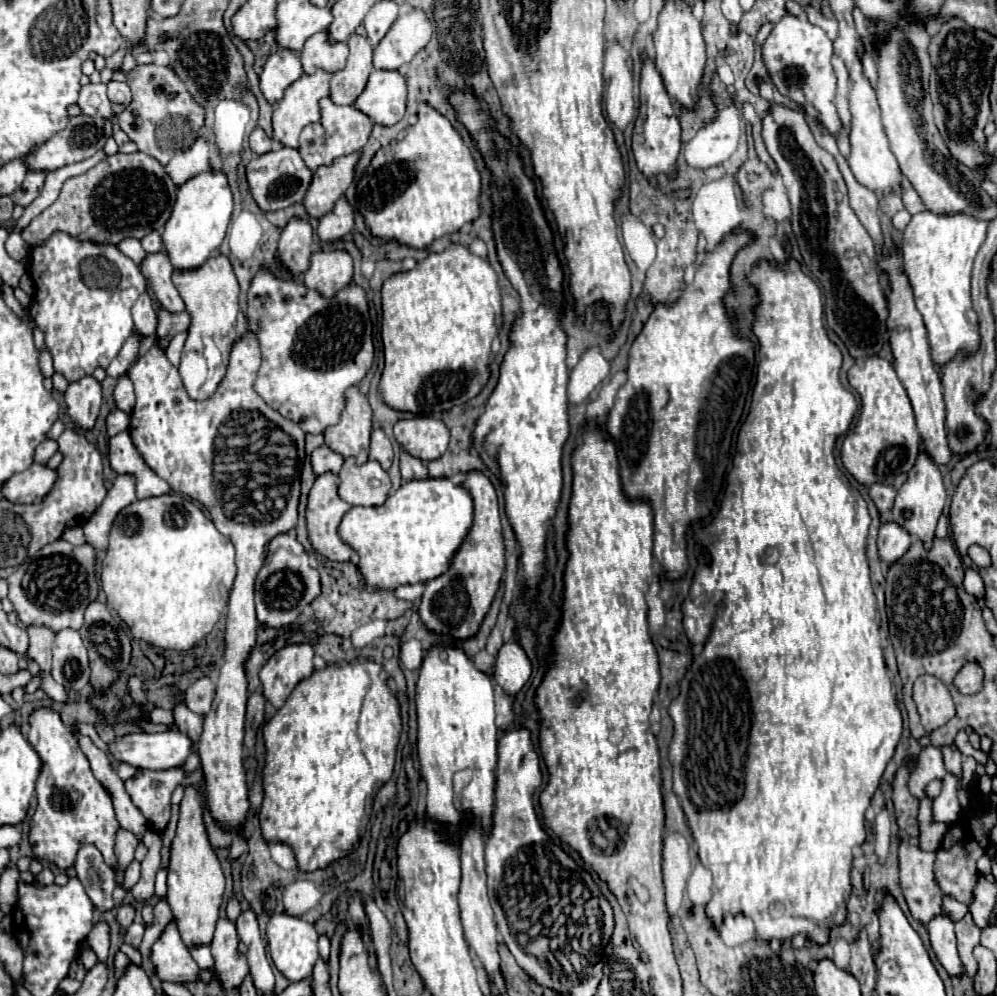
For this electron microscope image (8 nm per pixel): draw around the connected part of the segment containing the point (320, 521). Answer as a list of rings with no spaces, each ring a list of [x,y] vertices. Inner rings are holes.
[[[325,472],[325,474],[317,476],[317,480],[309,492],[309,502],[307,502],[307,530],[309,530],[309,540],[311,540],[313,548],[321,556],[325,556],[333,562],[347,562],[353,556],[353,548],[341,540],[339,524],[341,524],[345,512],[349,512],[351,504],[347,504],[345,500],[339,498],[339,492],[337,492],[339,484],[341,484],[341,480],[333,472]]]

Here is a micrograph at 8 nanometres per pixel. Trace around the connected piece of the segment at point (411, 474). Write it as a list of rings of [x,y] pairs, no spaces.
[[[401,450],[401,458],[399,458],[399,466],[401,466],[401,478],[407,480],[415,480],[415,478],[427,478],[427,468],[423,464],[423,460],[407,454],[405,450]]]

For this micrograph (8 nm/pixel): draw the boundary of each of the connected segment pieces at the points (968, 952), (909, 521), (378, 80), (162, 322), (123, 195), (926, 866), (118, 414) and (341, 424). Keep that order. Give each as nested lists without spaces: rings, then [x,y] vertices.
[[[967,914],[963,920],[955,922],[955,932],[957,932],[957,948],[959,948],[961,962],[965,966],[965,974],[969,978],[973,978],[975,972],[977,972],[977,962],[973,958],[973,948],[979,944],[981,930],[973,924],[971,916]]]
[[[921,448],[919,456],[917,456],[917,464],[909,470],[905,484],[901,486],[901,490],[895,496],[895,504],[891,508],[891,512],[893,512],[891,520],[901,524],[915,538],[923,540],[925,548],[929,548],[931,540],[935,536],[937,520],[939,520],[939,516],[943,512],[943,506],[945,506],[945,496],[947,496],[947,492],[945,492],[941,470],[939,470],[937,462],[925,452],[925,448]]]
[[[373,70],[355,108],[365,112],[375,124],[393,126],[405,116],[407,80],[399,70]]]
[[[159,310],[157,312],[157,340],[161,342],[163,348],[167,348],[169,340],[179,334],[179,332],[185,332],[191,324],[191,316],[187,312],[179,312],[179,314],[169,314],[167,310]]]
[[[119,152],[101,160],[85,174],[69,178],[63,184],[59,198],[21,230],[21,238],[29,246],[45,244],[53,232],[67,232],[77,240],[115,246],[125,238],[141,240],[153,232],[153,228],[161,230],[165,226],[175,204],[175,192],[177,186],[153,156],[145,152]]]
[[[907,838],[899,840],[899,880],[901,880],[901,890],[903,896],[907,900],[907,906],[913,914],[915,920],[927,924],[933,916],[937,916],[941,912],[941,886],[937,884],[935,876],[933,876],[933,866],[935,866],[935,856],[937,852],[922,851],[919,846],[911,846],[911,842]]]
[[[115,410],[115,412],[109,414],[109,418],[107,418],[107,432],[109,432],[109,436],[115,436],[115,434],[127,430],[127,428],[129,428],[129,414],[127,412]]]
[[[351,386],[345,392],[345,398],[347,406],[341,414],[341,420],[325,430],[325,444],[331,450],[343,454],[345,458],[353,456],[357,464],[363,464],[367,462],[369,456],[373,410],[367,402],[367,396],[359,390],[359,386]]]

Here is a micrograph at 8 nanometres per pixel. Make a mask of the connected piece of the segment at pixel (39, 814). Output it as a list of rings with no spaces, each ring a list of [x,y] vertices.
[[[51,706],[35,708],[29,714],[29,742],[43,760],[43,770],[37,780],[37,810],[31,818],[29,842],[35,856],[66,871],[74,866],[76,854],[85,844],[95,844],[105,862],[115,866],[113,836],[119,828],[115,820],[111,796],[101,782],[95,780],[85,754],[79,748],[75,730],[61,720],[61,714]]]

